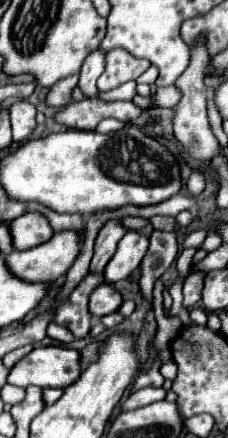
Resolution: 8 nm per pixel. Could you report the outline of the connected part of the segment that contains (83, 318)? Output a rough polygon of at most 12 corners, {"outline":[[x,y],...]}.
{"outline":[[96,275],[56,307],[54,323],[78,339],[88,337],[92,313],[88,297],[98,287]]}

